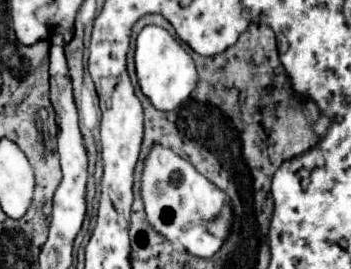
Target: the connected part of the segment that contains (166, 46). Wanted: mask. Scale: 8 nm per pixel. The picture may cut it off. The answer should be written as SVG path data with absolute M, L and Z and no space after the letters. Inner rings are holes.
M145 26L137 36L135 68L143 94L153 102L157 110L173 110L189 98L197 86L197 68L187 50L161 26Z

